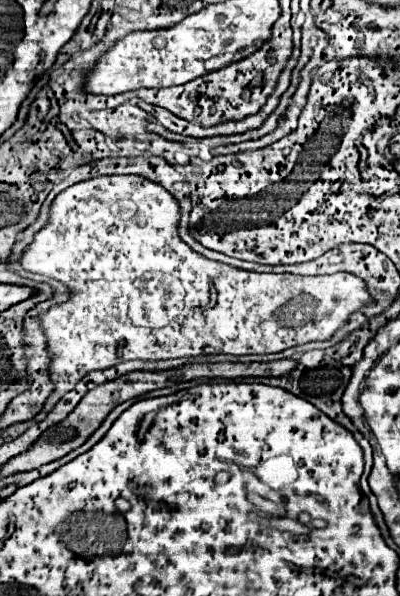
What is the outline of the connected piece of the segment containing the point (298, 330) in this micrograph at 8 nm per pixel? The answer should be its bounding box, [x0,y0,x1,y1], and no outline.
[21,176,373,406]

